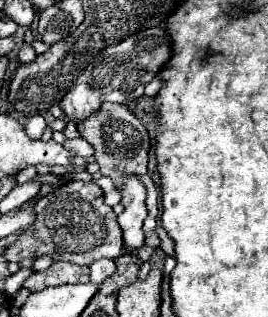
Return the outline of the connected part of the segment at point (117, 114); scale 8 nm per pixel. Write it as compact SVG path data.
M103 103L99 111L95 111L89 119L79 123L81 137L93 145L95 161L99 163L99 171L113 179L115 189L121 191L123 179L121 175L145 175L147 173L147 153L149 153L149 135L141 121L127 111L125 105Z

